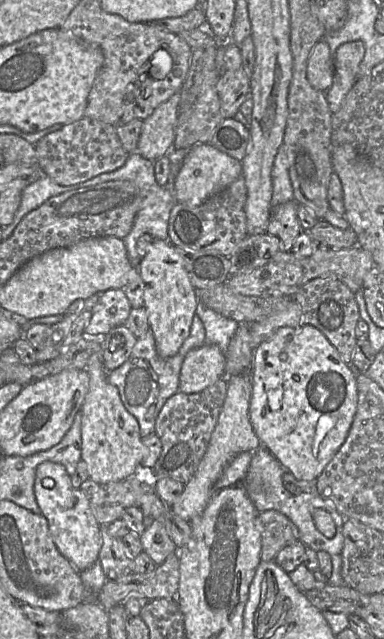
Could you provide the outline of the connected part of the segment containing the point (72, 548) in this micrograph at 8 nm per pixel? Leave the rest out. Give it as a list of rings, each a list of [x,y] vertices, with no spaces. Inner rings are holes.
[[[45,461],[36,468],[34,492],[42,515],[47,519],[49,532],[59,552],[82,572],[99,560],[102,548],[101,525],[95,519],[88,498],[80,488],[74,488],[64,465]],[[45,478],[54,480],[52,488],[43,485]]]

